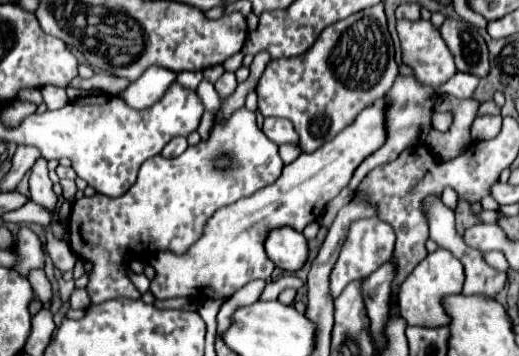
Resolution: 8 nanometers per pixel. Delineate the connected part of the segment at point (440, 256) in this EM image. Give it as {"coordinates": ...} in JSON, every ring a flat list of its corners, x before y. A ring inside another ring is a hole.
{"coordinates":[[437,248,433,254,427,254,427,258,401,284,399,296,397,296,401,316,407,320,409,326,427,326,427,328,447,326,449,314,443,308,443,298,461,294,463,280,465,280,465,274,463,274,461,262,449,250]]}

